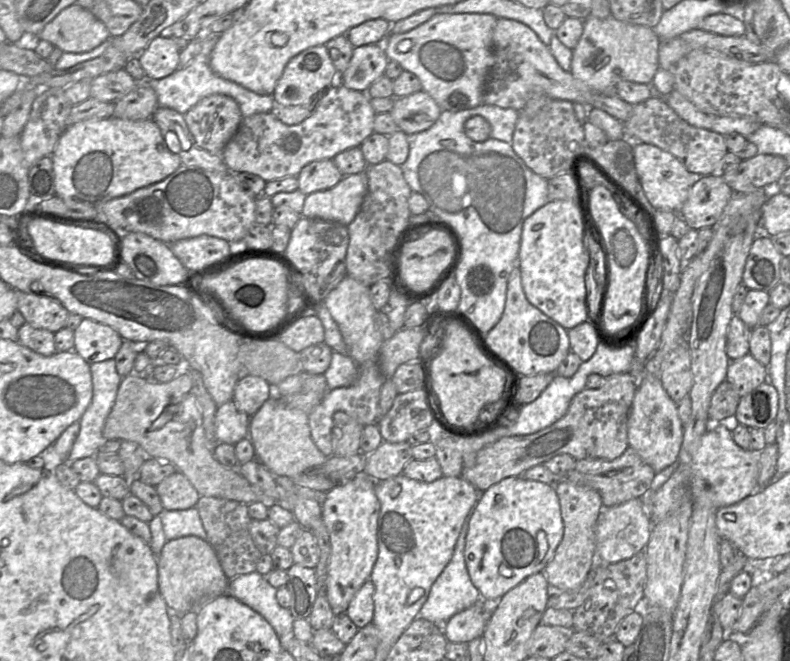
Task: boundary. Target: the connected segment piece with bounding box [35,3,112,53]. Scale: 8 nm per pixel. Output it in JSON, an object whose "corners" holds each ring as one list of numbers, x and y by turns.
{"corners":[[74,3,46,24,35,39,46,40,63,52,85,53,112,38,102,21]]}

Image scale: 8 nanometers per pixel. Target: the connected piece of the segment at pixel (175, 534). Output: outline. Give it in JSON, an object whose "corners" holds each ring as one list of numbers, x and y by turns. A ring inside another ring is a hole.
{"corners":[[196,507,185,510,163,510,159,515,166,542,184,536,197,536,207,541,207,534]]}

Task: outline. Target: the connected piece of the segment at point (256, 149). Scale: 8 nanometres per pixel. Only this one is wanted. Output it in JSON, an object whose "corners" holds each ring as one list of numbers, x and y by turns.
{"corners":[[335,82,312,106,311,114,297,125,284,124,272,112,244,118,220,154,232,173,255,174,266,182,298,176,302,168,311,162,333,160,345,150,360,147,374,133,376,114,366,92,349,89]]}

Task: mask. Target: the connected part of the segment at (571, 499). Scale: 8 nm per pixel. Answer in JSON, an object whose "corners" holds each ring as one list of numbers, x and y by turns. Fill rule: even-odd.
{"corners":[[559,481,554,486,559,498,564,532,554,556,544,568,543,573,551,589,560,592,579,588,597,562,596,521,603,504,599,492,591,487,565,481]]}

